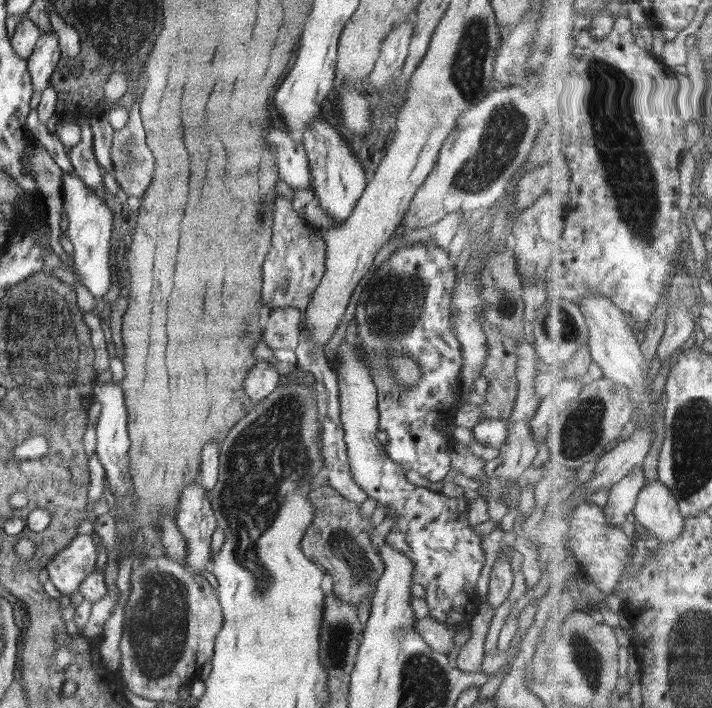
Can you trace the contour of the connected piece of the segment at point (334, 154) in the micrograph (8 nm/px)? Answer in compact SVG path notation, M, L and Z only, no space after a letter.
M321 114L304 130L304 134L301 136L313 176L312 190L315 192L320 206L324 208L324 214L328 214L333 219L335 226L340 226L350 217L367 185L362 164L358 162L352 148L346 142L346 138L340 133L336 122L328 122L328 118Z

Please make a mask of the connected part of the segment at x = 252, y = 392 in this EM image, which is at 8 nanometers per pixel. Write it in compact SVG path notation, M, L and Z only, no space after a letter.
M258 361L244 379L244 390L251 398L250 404L258 404L279 384L280 375L277 368L268 361Z

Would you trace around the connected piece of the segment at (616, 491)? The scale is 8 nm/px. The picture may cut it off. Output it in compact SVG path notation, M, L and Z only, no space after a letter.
M640 465L635 467L630 476L611 488L610 499L605 506L610 524L621 527L628 522L630 514L638 508L640 495L646 485L646 474Z

